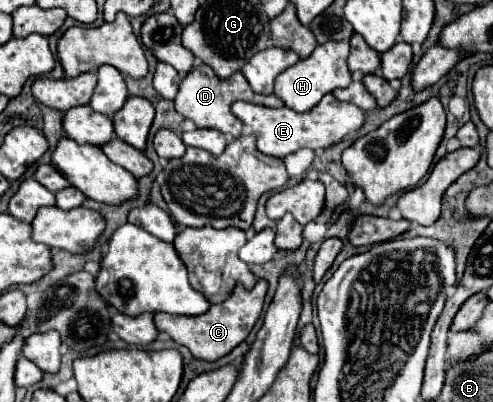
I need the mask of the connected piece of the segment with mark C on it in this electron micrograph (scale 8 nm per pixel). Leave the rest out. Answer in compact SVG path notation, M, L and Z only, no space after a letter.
M257 280L253 290L245 290L243 286L237 286L225 302L213 304L207 314L201 314L201 316L155 314L155 326L157 326L157 330L167 332L177 344L187 346L195 358L205 360L205 362L215 362L215 360L223 358L225 354L229 354L239 342L243 342L247 338L247 334L251 332L251 328L255 326L255 322L261 316L267 288L269 288L267 280Z

